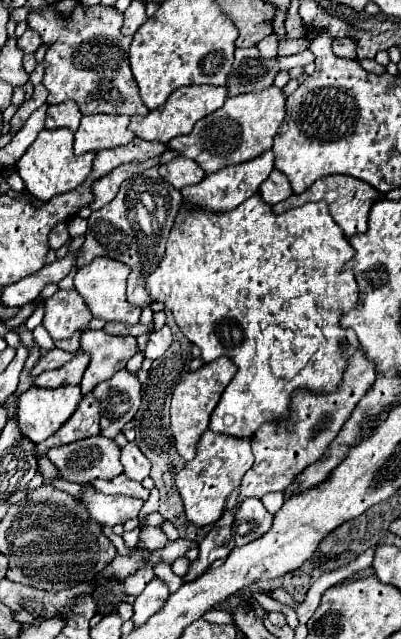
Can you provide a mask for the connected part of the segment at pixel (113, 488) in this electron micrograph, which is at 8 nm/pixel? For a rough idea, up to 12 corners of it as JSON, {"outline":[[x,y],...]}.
{"outline":[[124,475],[96,479],[90,485],[106,495],[148,499],[142,483]]}

